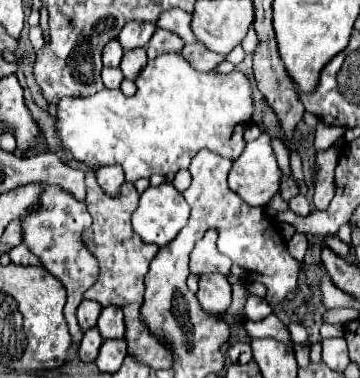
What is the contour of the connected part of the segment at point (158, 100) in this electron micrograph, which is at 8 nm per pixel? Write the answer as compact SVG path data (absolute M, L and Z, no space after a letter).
M161 54L149 60L137 76L137 94L131 98L121 90L109 88L87 98L61 98L55 134L73 160L91 170L121 164L125 180L137 182L151 174L165 176L187 168L191 158L203 148L237 160L245 148L243 132L253 114L251 80L243 72L199 72L181 54Z

